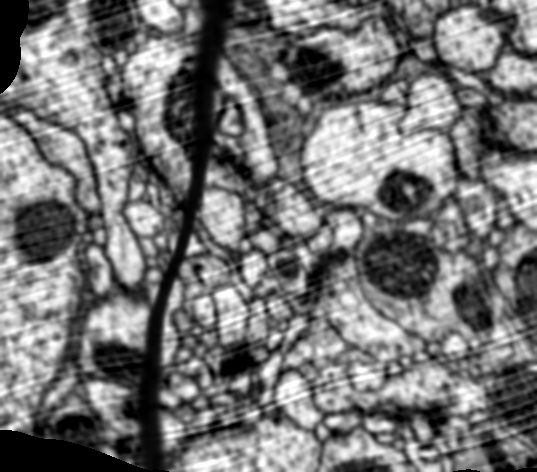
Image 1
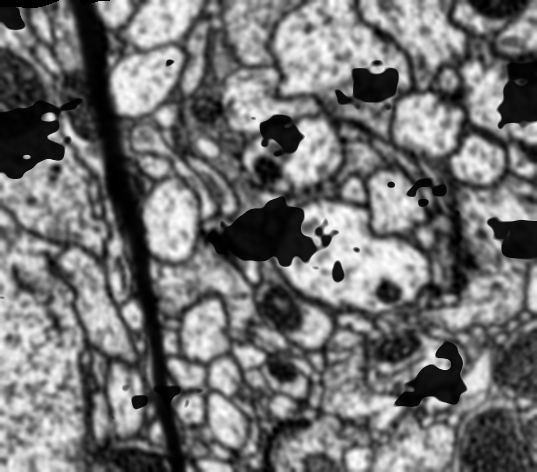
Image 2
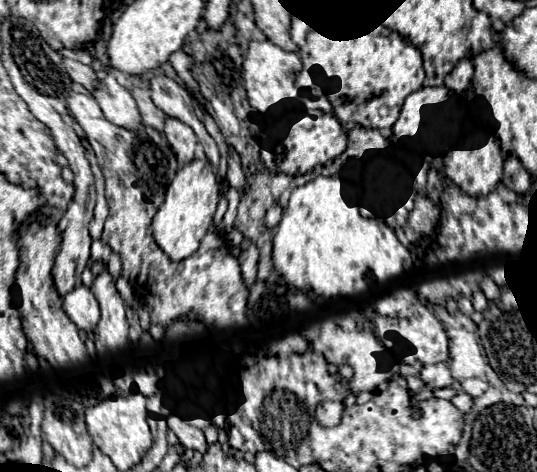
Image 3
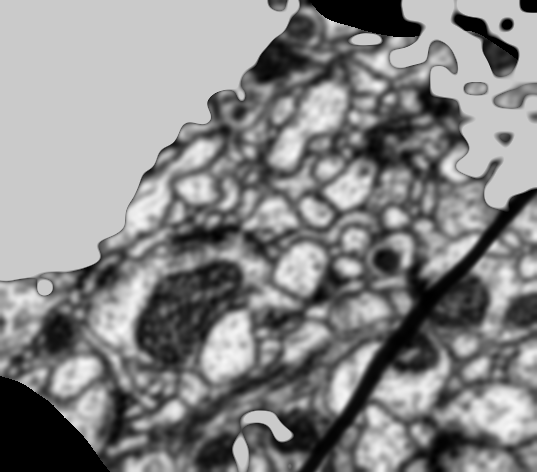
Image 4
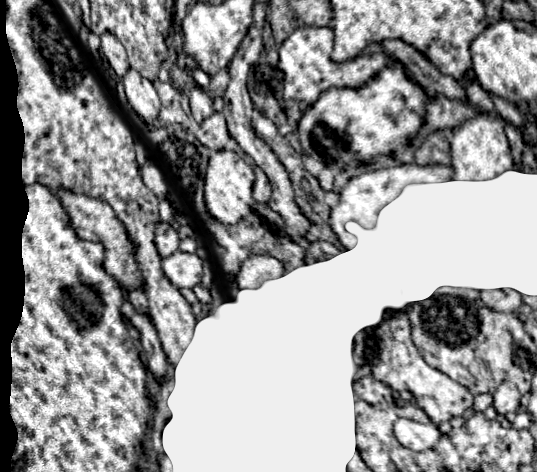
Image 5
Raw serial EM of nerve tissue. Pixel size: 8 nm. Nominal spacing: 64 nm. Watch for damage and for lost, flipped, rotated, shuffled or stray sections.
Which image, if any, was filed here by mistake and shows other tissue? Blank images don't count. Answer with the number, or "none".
none

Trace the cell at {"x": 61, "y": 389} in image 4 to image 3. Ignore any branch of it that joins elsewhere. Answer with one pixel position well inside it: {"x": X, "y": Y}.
{"x": 118, "y": 105}

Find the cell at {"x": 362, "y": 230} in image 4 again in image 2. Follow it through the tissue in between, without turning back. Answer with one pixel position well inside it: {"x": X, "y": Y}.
{"x": 225, "y": 376}

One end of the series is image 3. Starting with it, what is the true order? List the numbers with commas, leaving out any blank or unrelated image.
3, 2, 5, 1, 4

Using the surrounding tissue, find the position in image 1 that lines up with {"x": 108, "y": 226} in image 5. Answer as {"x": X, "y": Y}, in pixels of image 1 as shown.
{"x": 83, "y": 162}

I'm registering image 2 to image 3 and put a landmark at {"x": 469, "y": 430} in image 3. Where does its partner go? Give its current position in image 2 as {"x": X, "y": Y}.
{"x": 463, "y": 444}

